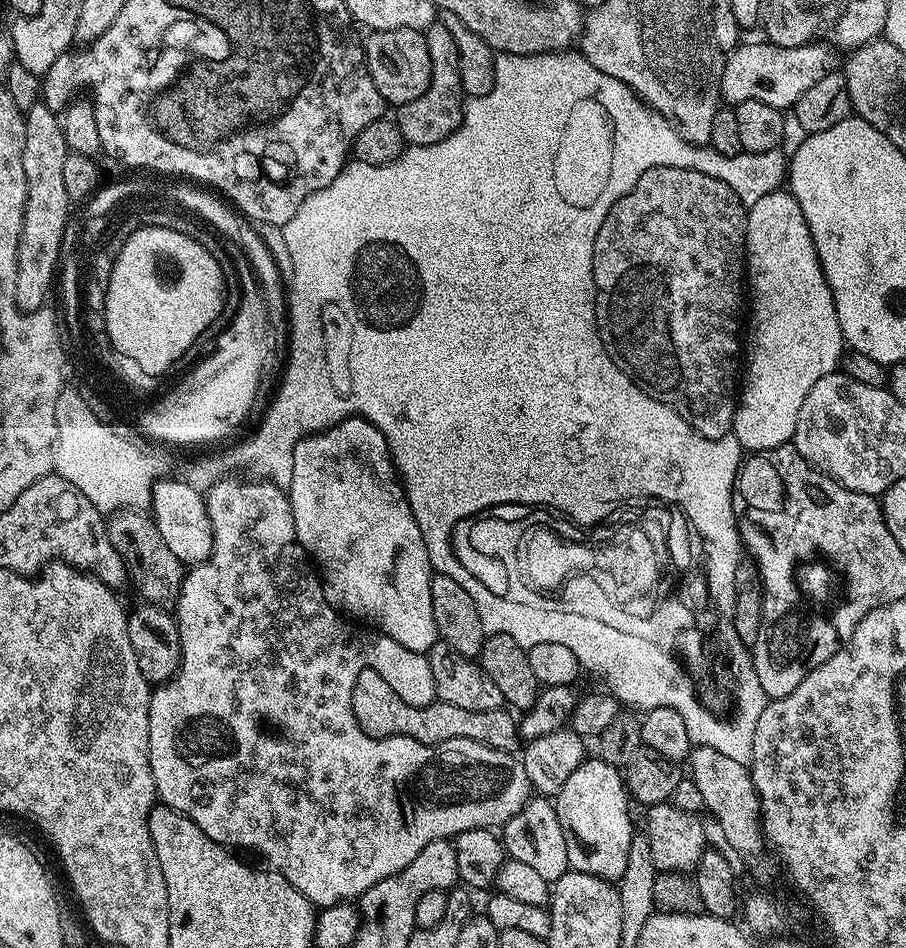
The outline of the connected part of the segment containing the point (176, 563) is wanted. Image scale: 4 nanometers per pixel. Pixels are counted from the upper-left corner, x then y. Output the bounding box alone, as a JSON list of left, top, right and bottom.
[106,508,186,606]

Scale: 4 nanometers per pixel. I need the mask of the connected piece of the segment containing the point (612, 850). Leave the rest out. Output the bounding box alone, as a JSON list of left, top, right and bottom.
[554,758,634,882]

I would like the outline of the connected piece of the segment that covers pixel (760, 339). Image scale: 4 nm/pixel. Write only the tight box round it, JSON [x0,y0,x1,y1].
[731,190,846,453]

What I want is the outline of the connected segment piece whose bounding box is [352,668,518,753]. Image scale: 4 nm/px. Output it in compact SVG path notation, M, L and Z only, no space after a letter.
M367 668L358 674L354 682L352 695L352 709L354 718L366 734L374 739L386 739L388 736L409 736L424 744L440 744L452 739L472 739L475 744L485 744L488 748L496 748L500 752L511 753L512 746L518 741L518 720L512 717L513 713L507 707L501 706L494 710L462 710L462 706L450 706L443 702L433 702L428 705L411 705L387 685L380 674Z

